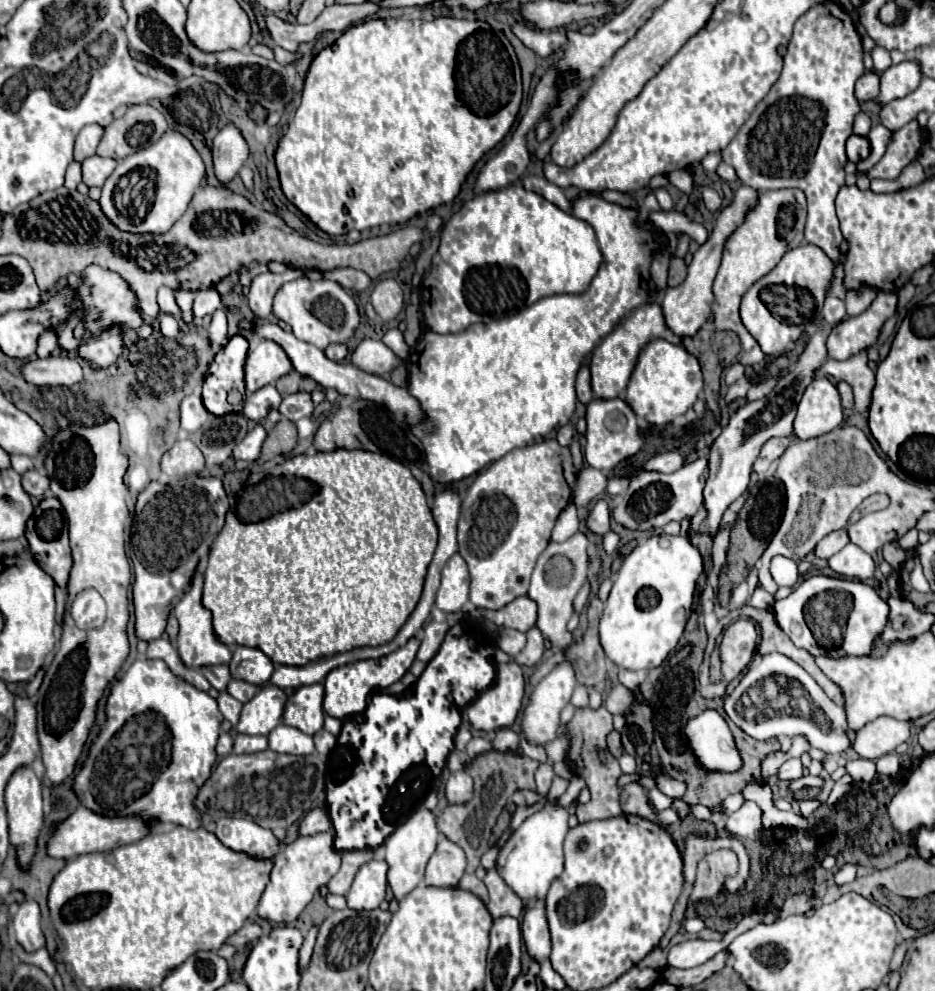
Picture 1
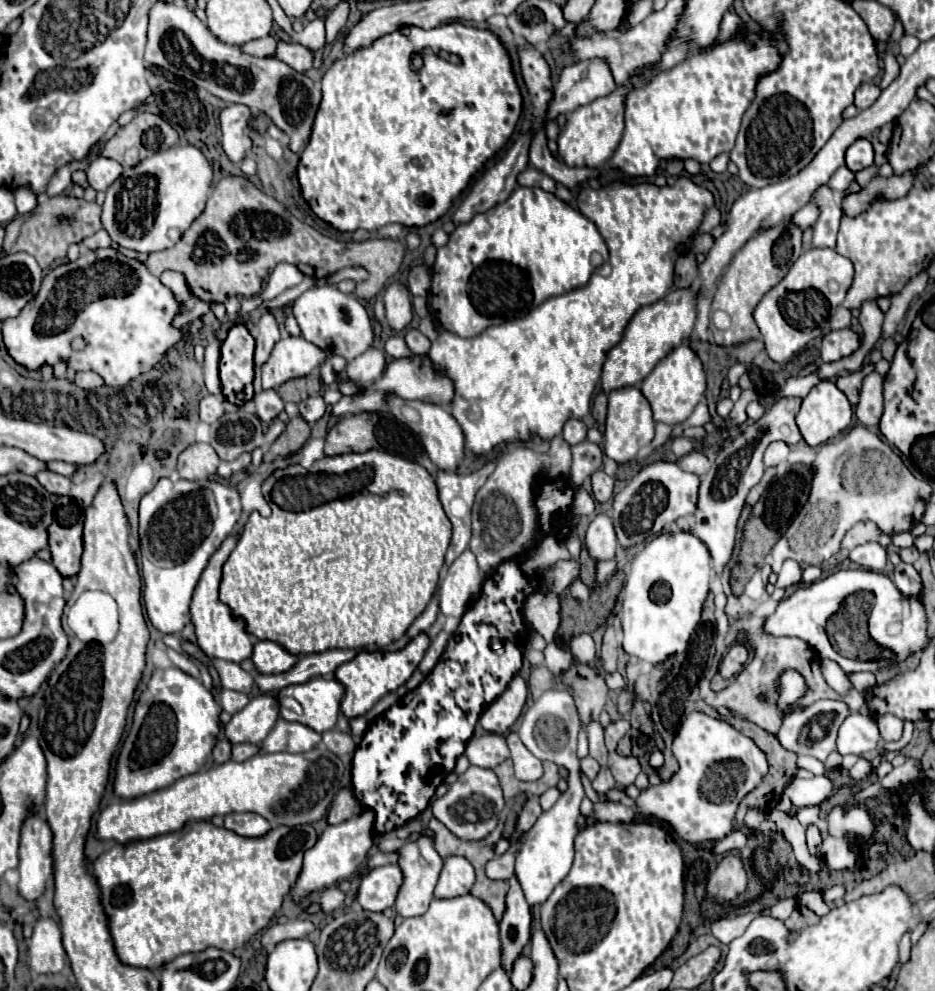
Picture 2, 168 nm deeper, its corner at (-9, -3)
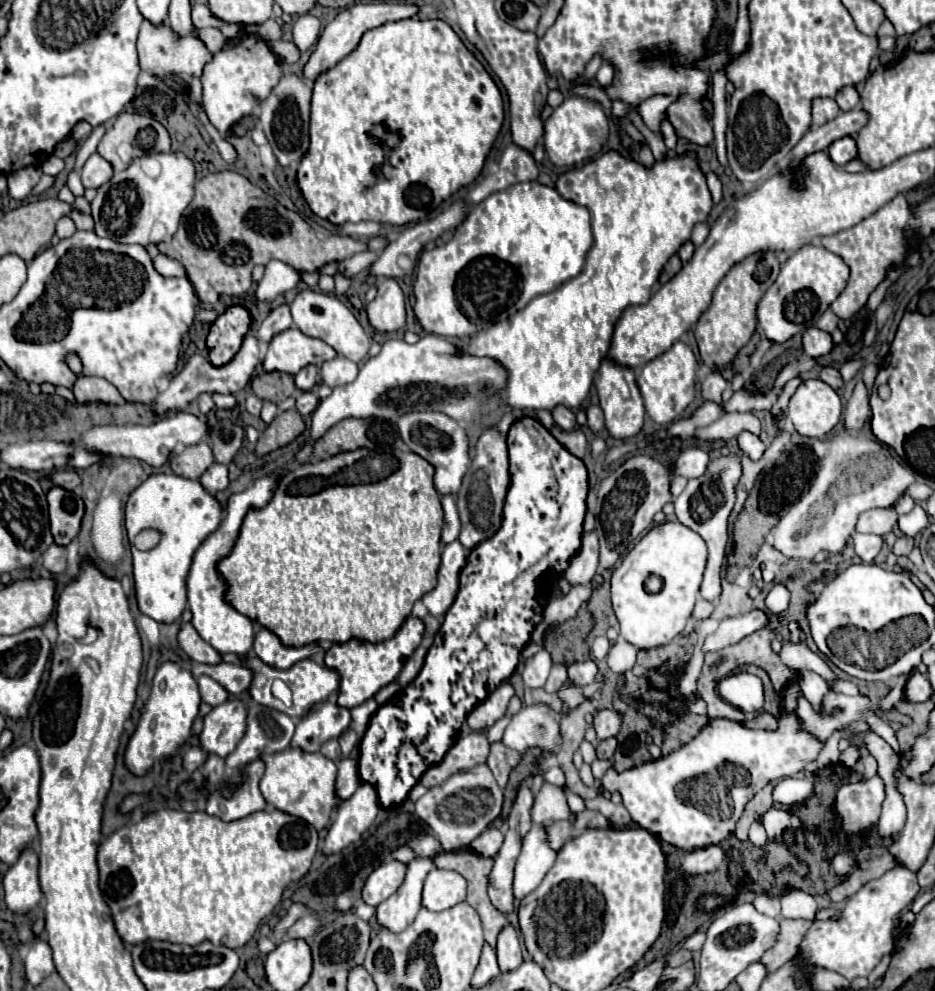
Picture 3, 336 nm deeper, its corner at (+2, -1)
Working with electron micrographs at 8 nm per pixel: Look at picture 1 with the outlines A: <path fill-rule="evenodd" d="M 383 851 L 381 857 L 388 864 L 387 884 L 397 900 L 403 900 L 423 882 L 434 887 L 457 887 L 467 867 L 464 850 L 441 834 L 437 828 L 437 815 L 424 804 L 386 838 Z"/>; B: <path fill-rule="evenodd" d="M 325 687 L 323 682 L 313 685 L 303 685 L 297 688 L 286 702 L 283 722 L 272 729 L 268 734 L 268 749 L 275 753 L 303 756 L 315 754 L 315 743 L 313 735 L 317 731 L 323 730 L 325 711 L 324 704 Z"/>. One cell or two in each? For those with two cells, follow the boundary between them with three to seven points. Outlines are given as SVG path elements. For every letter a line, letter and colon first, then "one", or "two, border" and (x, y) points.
A: two, border (440, 833), (434, 851), (426, 863), (424, 881)
B: two, border (283, 721), (285, 724), (294, 726), (312, 736)

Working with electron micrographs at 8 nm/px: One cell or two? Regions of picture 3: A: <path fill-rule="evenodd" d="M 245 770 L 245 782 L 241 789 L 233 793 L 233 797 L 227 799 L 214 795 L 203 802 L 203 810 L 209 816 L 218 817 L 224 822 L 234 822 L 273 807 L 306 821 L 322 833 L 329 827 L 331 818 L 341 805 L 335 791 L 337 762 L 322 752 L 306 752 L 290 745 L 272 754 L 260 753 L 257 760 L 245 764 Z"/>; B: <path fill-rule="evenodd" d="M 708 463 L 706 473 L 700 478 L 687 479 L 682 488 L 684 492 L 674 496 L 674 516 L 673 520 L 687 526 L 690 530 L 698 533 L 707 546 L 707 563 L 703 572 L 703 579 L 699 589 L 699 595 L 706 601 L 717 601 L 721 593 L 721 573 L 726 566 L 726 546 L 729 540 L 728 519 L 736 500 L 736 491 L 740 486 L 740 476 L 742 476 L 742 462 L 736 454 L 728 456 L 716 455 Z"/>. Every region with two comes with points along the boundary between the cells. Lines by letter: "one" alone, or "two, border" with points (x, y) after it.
A: two, border (257, 759), (264, 766), (261, 777), (258, 780), (258, 788), (268, 806)
B: one

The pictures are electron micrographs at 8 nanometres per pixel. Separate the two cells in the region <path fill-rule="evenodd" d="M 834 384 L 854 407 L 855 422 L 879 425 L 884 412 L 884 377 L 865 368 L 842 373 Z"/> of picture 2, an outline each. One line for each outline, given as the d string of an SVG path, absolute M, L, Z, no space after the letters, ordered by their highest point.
M862 368L858 372L842 373L834 380L834 384L847 396L847 400L853 407L859 403L860 390L866 373L867 370Z
M867 371L860 390L859 403L854 407L855 422L879 425L884 412L884 377Z

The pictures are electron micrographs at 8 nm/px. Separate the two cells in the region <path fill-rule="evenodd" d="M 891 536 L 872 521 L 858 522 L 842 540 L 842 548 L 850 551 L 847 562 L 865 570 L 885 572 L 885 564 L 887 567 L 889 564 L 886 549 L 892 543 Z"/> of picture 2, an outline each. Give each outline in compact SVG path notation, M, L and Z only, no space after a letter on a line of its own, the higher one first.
M872 521L858 522L850 528L842 540L842 548L851 551L852 548L866 544L869 542L878 542L883 547L888 547L892 543L892 535L886 535L886 532L881 531L878 524Z
M869 542L860 544L856 548L852 548L847 562L857 564L865 570L872 570L873 572L885 572L885 564L888 567L888 551L881 543Z

